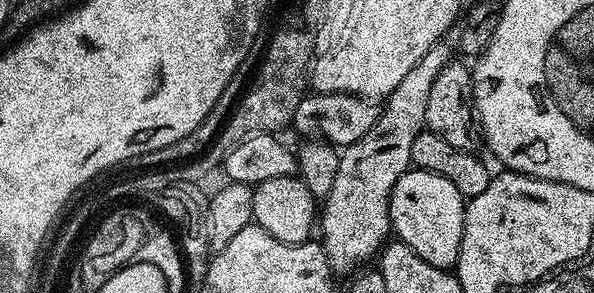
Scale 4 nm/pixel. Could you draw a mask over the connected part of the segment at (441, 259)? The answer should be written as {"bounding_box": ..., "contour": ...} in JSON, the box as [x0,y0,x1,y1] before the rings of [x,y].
{"bounding_box":[390,168,466,270],"contour":[[[409,168],[390,192],[392,234],[434,268],[452,270],[462,248],[465,205],[466,200],[446,176]]]}

